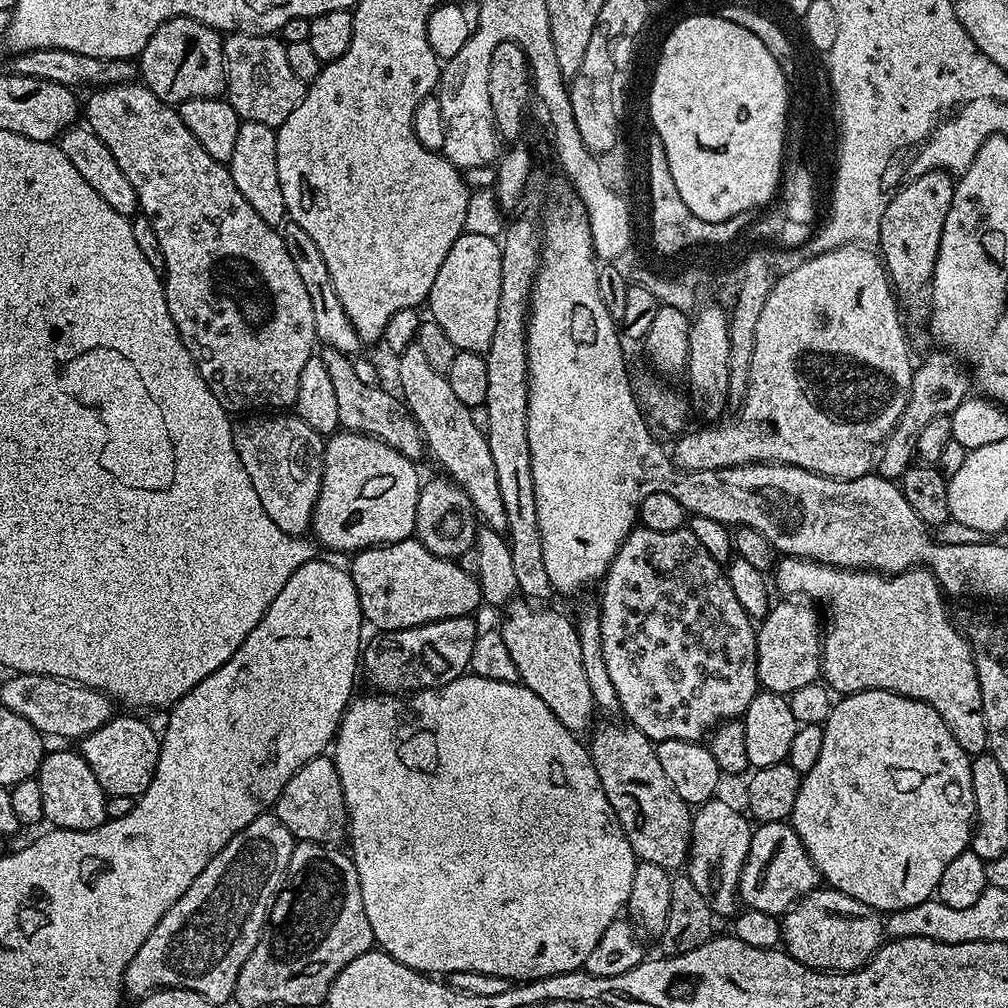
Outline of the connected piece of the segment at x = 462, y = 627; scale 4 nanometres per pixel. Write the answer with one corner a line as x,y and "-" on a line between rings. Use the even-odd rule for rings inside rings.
472,616
446,618
417,628
380,632
370,646
362,649
362,668
368,671
373,689
384,694
411,694
427,688
441,688
469,671
470,654
478,625

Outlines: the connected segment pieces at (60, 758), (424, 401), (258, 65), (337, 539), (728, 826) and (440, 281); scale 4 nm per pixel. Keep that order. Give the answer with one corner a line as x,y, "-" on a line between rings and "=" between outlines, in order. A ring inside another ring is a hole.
79,751
52,752
45,755
40,764
38,779
42,790
42,810
44,820
52,828
65,828
75,832
94,830
108,819
106,814
106,794
94,778
94,770
86,762
=
412,344
405,352
399,353
397,360
400,360
396,364
396,380
400,383
398,392
404,403
408,405
410,414
418,422
421,432
424,433
427,455
429,457
432,455
445,468
441,469
468,495
472,509
487,527
501,534
507,533
506,509
502,503
502,490
498,486
498,474
494,471
494,457
490,455
485,429
476,423
473,409
467,408
454,395
454,390
450,390
447,375
434,370
434,366
430,366
430,361
425,357
422,346
=
229,32
224,41
224,78
226,99
240,115
241,121
262,122
277,129
302,102
306,86
293,74
286,59
286,45
279,35
247,36
=
340,430
327,437
320,493
310,525
315,543
320,546
325,544
328,547
326,549
333,553
355,554
363,548
374,548
378,544
393,544
409,539
416,530
418,494
422,487
422,476
416,473
416,467
413,461
398,454
398,450
373,436
=
715,798
699,805
692,813
692,837
688,847
686,874
717,917
732,918
738,911
741,903
740,875
748,857
753,831
753,825
743,811
726,806
=
464,232
450,246
450,254
446,254
446,262
442,262
438,274
434,278
434,286
430,286
430,294
426,301
432,307
431,319
446,330
450,342
461,352
487,353
490,341
494,339
494,326
498,322
498,294
502,294
502,254
501,241
486,234
470,234

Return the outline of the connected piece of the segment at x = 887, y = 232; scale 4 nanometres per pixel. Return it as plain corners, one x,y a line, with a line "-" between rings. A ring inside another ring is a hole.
943,170
927,172
898,189
890,206
886,206
886,214
882,214
878,252
888,269
888,278
897,297
920,296
929,291
955,189
949,173

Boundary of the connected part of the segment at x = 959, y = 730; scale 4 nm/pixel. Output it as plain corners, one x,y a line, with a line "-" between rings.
789,556
777,563
774,584
784,591
785,597
807,598
828,607
828,620
826,616
822,628
822,680
833,693
885,688
906,698
921,700
938,710
942,722
946,722
950,734
954,734
958,746
962,746
969,757
987,753
986,714
982,710
982,690
978,686
972,648
959,627
948,621
945,593
929,569
921,566
905,572
881,574
871,570
831,568
817,560

